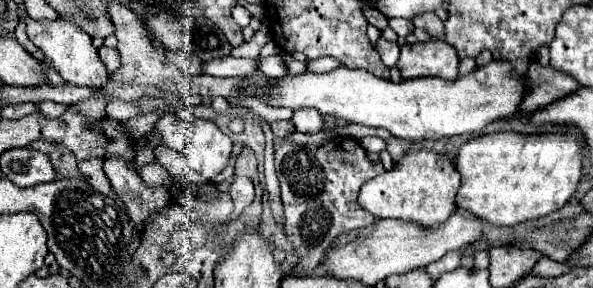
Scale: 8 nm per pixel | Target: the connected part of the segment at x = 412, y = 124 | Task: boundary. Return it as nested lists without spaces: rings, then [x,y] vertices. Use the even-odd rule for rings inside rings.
[[[496,60],[452,82],[442,78],[392,82],[368,74],[366,70],[350,70],[342,66],[326,74],[286,74],[284,78],[276,78],[264,86],[258,86],[252,98],[272,108],[316,108],[324,116],[334,116],[338,120],[372,128],[386,128],[396,138],[420,142],[480,132],[494,120],[514,116],[518,112],[516,102],[520,102],[520,82],[524,82],[524,78],[516,78],[508,62]]]

